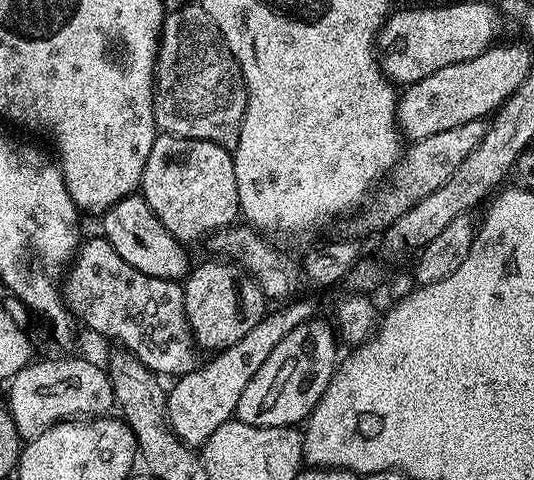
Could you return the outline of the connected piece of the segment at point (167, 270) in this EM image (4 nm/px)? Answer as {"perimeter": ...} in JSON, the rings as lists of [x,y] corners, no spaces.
{"perimeter":[[[141,193],[128,194],[118,202],[111,203],[101,218],[101,233],[112,244],[112,248],[116,248],[116,252],[120,252],[120,256],[132,264],[132,268],[150,276],[171,280],[182,280],[189,275],[192,262],[186,259],[187,249],[162,227]]]}

